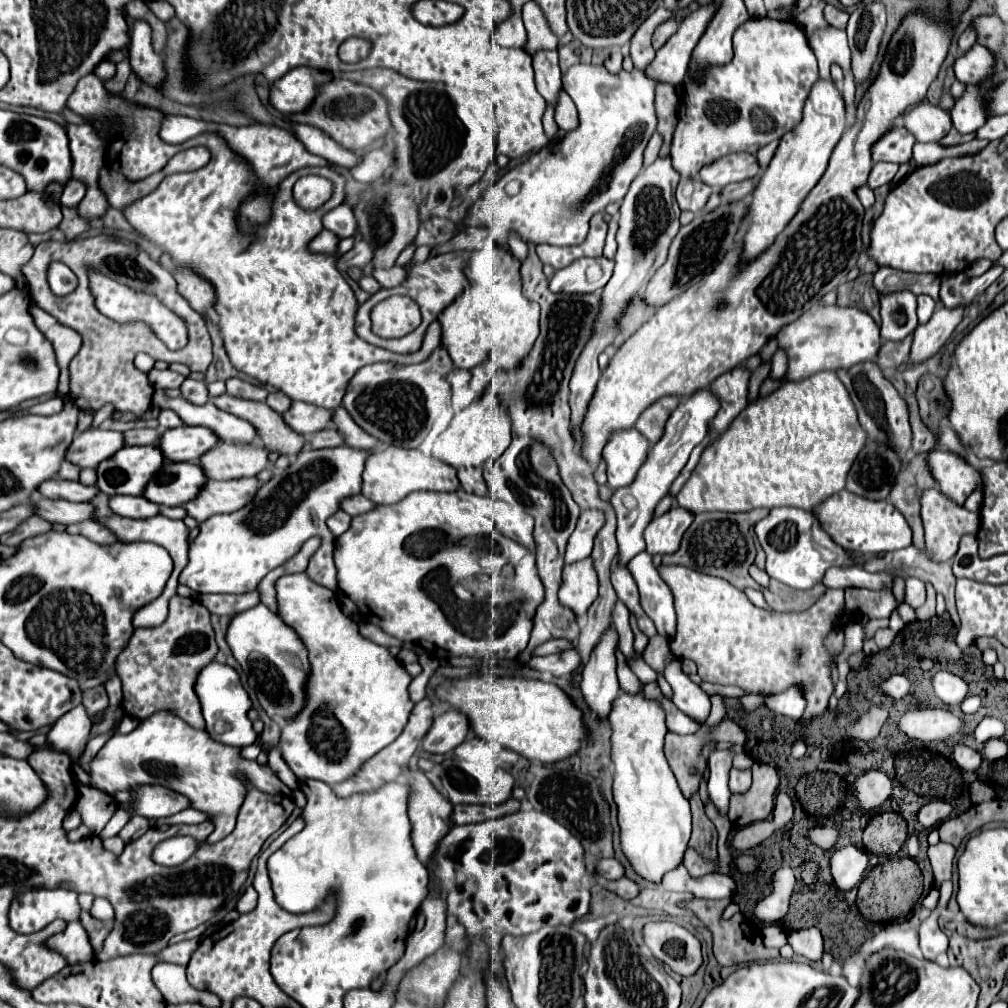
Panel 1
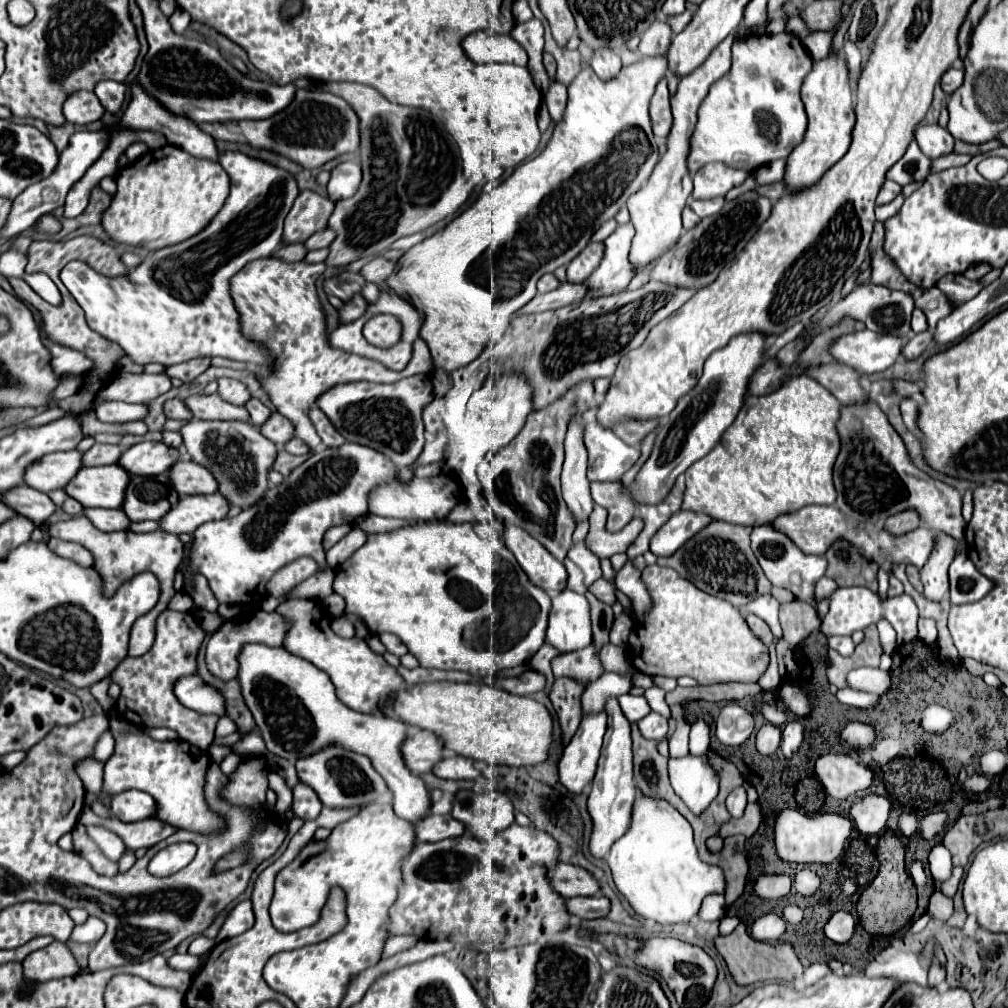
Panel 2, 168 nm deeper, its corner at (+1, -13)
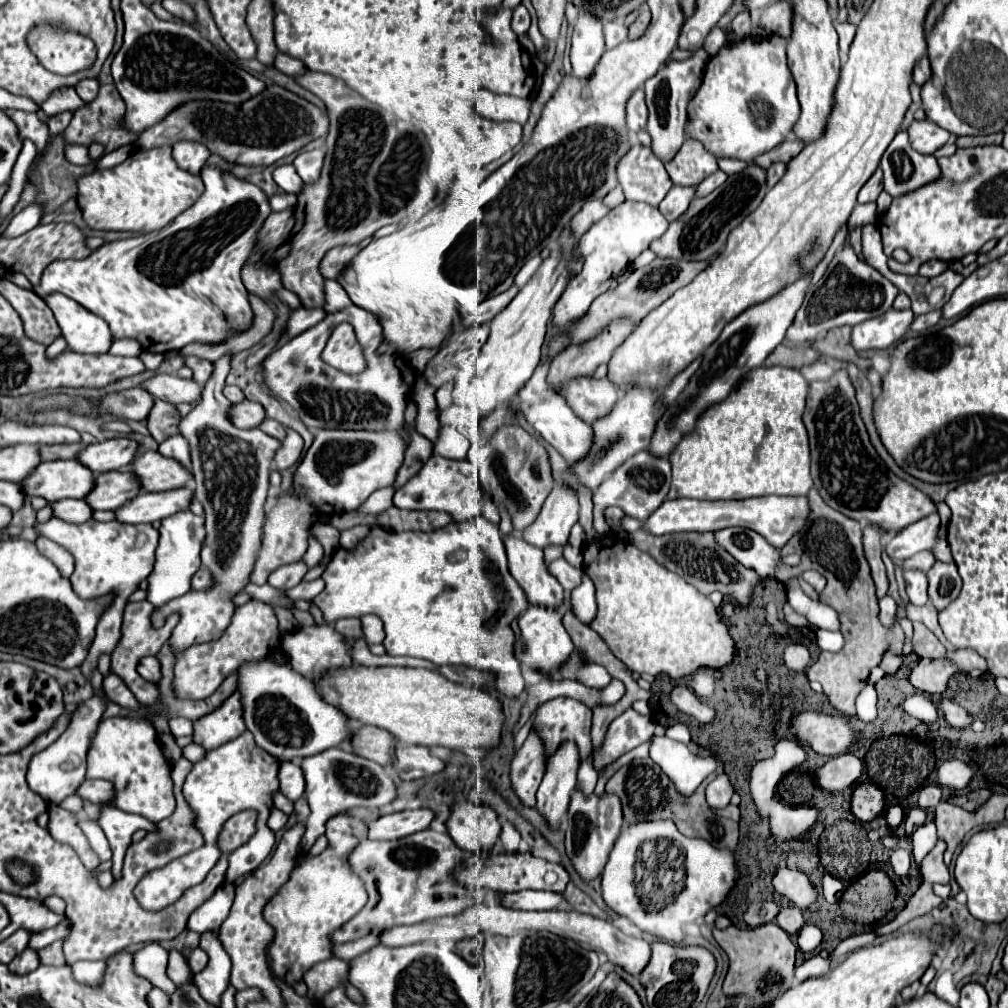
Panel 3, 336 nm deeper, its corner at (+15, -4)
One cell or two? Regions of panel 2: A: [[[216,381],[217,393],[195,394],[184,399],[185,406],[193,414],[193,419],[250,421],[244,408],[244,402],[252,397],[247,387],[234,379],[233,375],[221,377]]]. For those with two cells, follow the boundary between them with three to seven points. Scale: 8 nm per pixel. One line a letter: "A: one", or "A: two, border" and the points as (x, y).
A: two, border (215, 393), (226, 401), (243, 406)

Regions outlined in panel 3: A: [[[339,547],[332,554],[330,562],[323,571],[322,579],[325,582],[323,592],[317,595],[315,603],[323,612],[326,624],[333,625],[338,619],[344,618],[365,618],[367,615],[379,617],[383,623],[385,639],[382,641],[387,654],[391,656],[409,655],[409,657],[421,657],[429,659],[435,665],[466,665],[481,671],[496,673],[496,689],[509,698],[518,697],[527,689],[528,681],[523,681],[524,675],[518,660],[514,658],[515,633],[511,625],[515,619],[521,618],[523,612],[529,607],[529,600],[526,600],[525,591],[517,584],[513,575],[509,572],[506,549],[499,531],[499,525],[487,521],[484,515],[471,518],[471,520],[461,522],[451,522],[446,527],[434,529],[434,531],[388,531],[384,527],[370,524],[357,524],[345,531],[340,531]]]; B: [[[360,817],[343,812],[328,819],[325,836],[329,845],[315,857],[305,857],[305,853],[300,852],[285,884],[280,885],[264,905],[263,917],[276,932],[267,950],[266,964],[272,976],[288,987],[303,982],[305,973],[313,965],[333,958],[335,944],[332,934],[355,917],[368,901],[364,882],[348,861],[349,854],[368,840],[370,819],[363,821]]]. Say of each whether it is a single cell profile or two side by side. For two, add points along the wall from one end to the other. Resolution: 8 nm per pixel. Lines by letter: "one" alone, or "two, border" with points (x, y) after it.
A: one
B: one

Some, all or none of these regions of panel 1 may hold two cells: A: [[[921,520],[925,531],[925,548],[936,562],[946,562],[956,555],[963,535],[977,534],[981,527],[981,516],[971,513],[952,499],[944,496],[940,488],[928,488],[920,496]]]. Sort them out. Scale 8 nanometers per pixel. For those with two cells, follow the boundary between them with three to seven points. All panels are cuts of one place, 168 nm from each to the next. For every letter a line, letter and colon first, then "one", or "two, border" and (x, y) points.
A: one

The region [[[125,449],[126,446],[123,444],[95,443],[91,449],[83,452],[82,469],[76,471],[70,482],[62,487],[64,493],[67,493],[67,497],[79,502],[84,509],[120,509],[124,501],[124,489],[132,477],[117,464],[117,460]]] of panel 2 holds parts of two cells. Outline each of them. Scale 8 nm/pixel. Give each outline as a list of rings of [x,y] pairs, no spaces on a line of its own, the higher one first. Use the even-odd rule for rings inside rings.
[[[95,443],[91,449],[82,453],[82,467],[98,467],[115,464],[125,449],[126,446],[123,444]]]
[[[117,463],[82,467],[62,490],[84,509],[120,509],[124,501],[124,489],[131,477]]]

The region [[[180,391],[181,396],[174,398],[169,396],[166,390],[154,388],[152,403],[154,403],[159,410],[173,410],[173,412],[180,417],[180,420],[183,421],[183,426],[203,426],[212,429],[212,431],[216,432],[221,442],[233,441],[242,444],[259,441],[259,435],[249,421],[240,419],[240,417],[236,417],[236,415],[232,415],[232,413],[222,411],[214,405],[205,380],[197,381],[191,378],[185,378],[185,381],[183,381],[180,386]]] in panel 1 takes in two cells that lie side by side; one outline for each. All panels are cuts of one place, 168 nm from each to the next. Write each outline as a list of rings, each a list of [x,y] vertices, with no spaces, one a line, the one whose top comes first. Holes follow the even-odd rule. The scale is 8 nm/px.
[[[185,378],[180,386],[181,397],[185,400],[191,401],[195,405],[202,405],[212,400],[208,391],[207,383],[204,381],[197,381],[194,379]]]
[[[154,388],[152,403],[159,410],[173,410],[183,426],[203,426],[216,432],[221,442],[255,443],[259,435],[254,426],[232,413],[222,411],[214,405],[213,400],[202,405],[195,405],[184,397],[171,397],[166,390]]]

